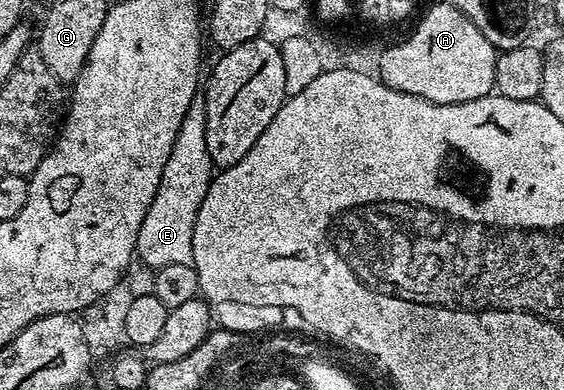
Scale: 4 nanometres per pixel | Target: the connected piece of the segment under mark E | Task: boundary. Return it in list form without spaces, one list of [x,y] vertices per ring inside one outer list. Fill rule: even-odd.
[[[198,95],[191,107],[187,107],[187,115],[183,115],[179,135],[175,135],[171,155],[167,155],[167,163],[163,167],[163,179],[159,179],[159,191],[155,199],[151,199],[151,207],[147,207],[143,227],[139,227],[136,256],[143,264],[150,265],[150,270],[168,267],[170,263],[193,263],[195,223],[214,176],[215,166],[211,155],[207,155],[205,98]]]

